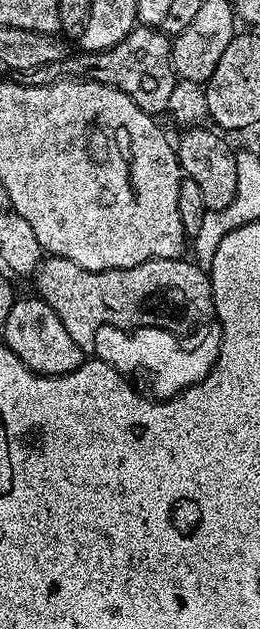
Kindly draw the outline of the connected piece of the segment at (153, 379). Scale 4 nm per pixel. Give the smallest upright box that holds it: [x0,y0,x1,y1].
[93,320,223,400]

